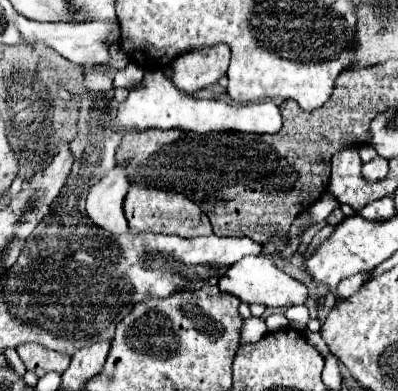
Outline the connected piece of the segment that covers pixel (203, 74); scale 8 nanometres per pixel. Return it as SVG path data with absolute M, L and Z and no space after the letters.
M212 46L210 50L198 50L198 54L186 54L172 64L170 80L186 96L194 96L198 90L216 84L228 70L230 48Z

